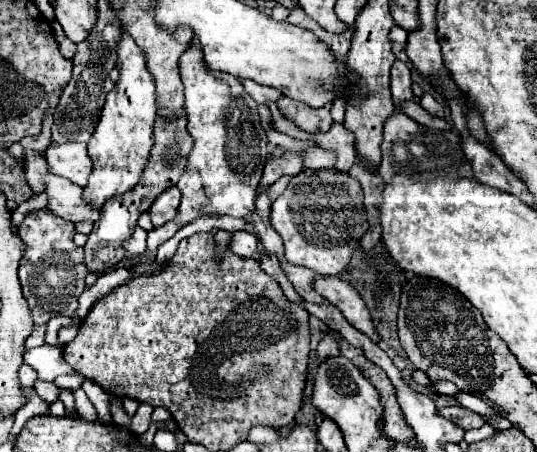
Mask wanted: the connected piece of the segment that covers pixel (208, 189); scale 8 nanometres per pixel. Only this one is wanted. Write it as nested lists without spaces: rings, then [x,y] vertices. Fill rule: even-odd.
[[[193,37],[189,49],[181,55],[181,79],[185,85],[185,109],[189,113],[189,133],[195,139],[195,147],[189,155],[189,167],[179,179],[181,189],[181,209],[175,219],[167,221],[163,227],[155,229],[147,237],[147,251],[139,263],[151,263],[149,255],[155,255],[157,247],[171,239],[181,227],[191,223],[191,219],[207,213],[225,213],[231,217],[247,217],[253,213],[257,185],[263,175],[263,167],[269,159],[269,143],[261,119],[257,113],[257,103],[249,93],[245,93],[241,81],[229,73],[211,71],[203,63],[203,51],[199,39]]]

